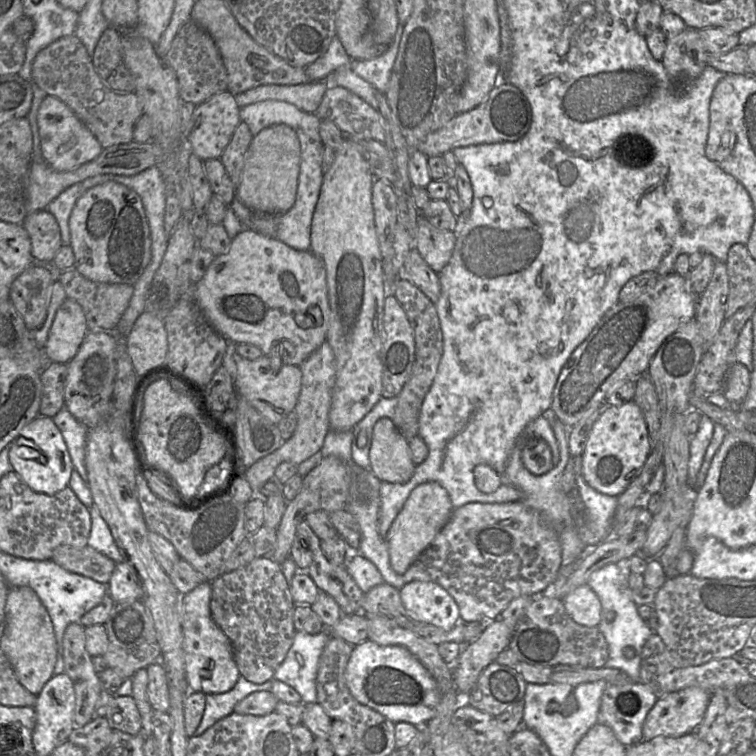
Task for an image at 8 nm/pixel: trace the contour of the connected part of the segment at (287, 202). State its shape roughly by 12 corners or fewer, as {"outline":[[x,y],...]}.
{"outline":[[294,129],[253,136],[236,197],[254,213],[295,203],[301,164]]}

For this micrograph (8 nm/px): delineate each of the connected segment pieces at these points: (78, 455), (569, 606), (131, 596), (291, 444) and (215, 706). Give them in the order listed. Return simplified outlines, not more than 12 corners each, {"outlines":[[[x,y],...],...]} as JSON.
{"outlines":[[[65,406],[52,419],[74,469],[89,487],[85,467],[87,427]],[[587,584],[563,599],[578,624],[601,621],[601,602]],[[116,563],[107,591],[115,603],[142,597],[135,570]],[[325,340],[299,367],[297,426],[244,472],[252,498],[281,463],[304,477],[324,458],[336,381]],[[239,676],[224,693],[205,695],[194,736],[200,736],[253,692],[270,691],[272,679],[255,684]]]}

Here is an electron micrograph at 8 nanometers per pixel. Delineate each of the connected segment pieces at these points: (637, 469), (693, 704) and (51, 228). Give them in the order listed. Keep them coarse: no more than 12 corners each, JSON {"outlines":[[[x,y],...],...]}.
{"outlines":[[[606,406],[581,455],[586,483],[619,496],[651,439],[639,406]],[[687,687],[659,698],[642,741],[696,732],[711,693]],[[46,209],[22,223],[36,262],[52,263],[61,248],[56,218]]]}

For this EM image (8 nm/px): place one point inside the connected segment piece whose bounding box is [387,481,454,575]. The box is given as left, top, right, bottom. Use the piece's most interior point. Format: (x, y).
(428, 508)

